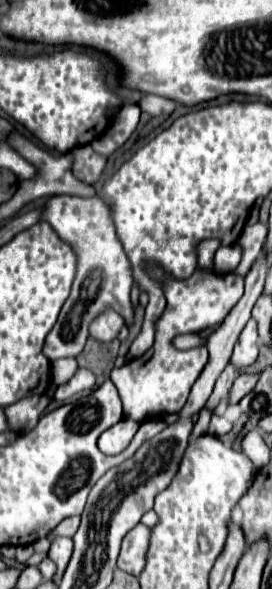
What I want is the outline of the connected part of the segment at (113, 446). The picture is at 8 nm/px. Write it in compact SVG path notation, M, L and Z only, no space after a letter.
M124 417L120 423L116 423L114 427L110 427L108 431L104 431L100 435L100 439L98 439L100 451L106 453L106 455L118 455L120 451L124 451L130 445L138 427L140 427L138 421Z

